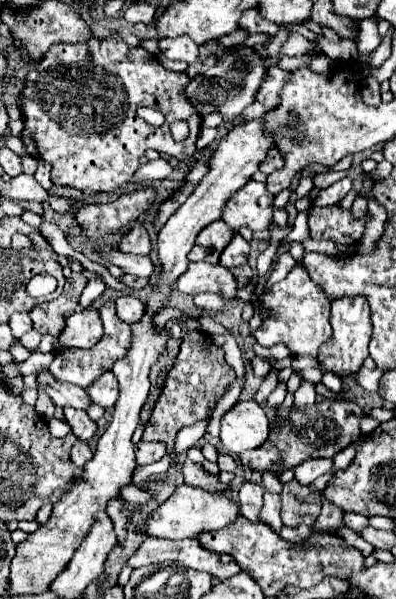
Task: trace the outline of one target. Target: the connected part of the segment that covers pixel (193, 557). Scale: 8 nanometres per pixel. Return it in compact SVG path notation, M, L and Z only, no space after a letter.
M145 539L139 549L127 559L127 567L137 569L151 563L163 563L163 561L175 561L187 569L205 571L219 579L229 579L237 573L241 573L239 567L227 567L219 561L217 553L209 553L207 549L201 549L197 541L185 539L185 541L157 541L157 539Z

